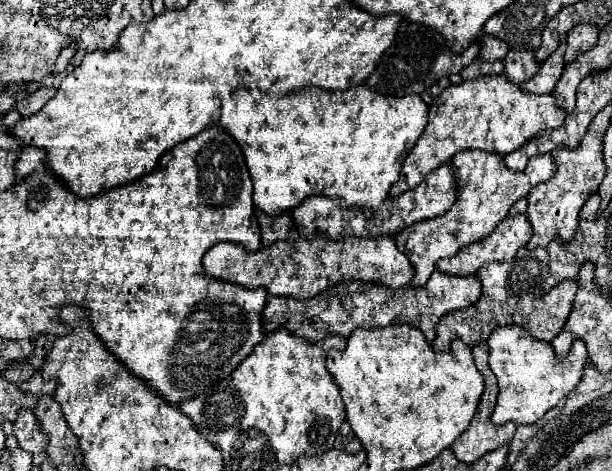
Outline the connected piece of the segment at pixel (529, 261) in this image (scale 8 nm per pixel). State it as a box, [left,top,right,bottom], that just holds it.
[432,247,576,351]

